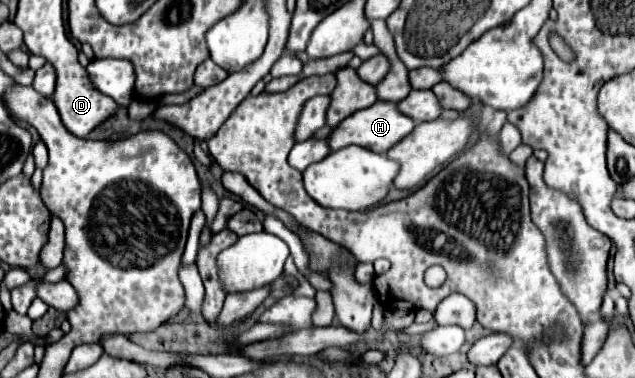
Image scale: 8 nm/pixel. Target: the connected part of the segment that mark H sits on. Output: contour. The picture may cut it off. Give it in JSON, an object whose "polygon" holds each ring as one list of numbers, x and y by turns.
{"polygon":[[377,101,377,105,371,105,369,109,359,109,357,113,353,113,351,117,347,117,345,121,341,121,329,135,327,143,331,151,337,151,341,147,347,145,359,145,365,149,371,149,375,153,387,153,395,143,399,143,405,135,409,135,415,127,415,121,405,117,395,103,387,103,387,101]]}

